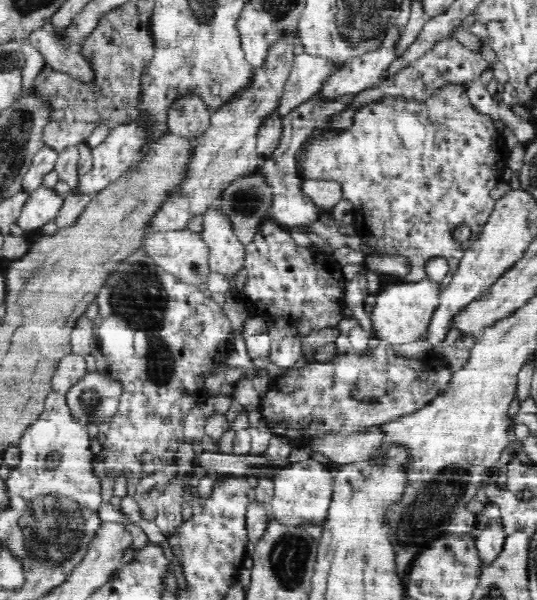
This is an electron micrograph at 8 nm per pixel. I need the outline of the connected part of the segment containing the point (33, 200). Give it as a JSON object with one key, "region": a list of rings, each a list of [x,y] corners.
{"region":[[[42,185],[28,196],[18,218],[18,225],[24,233],[46,225],[56,219],[68,197],[58,194],[55,189]]]}

